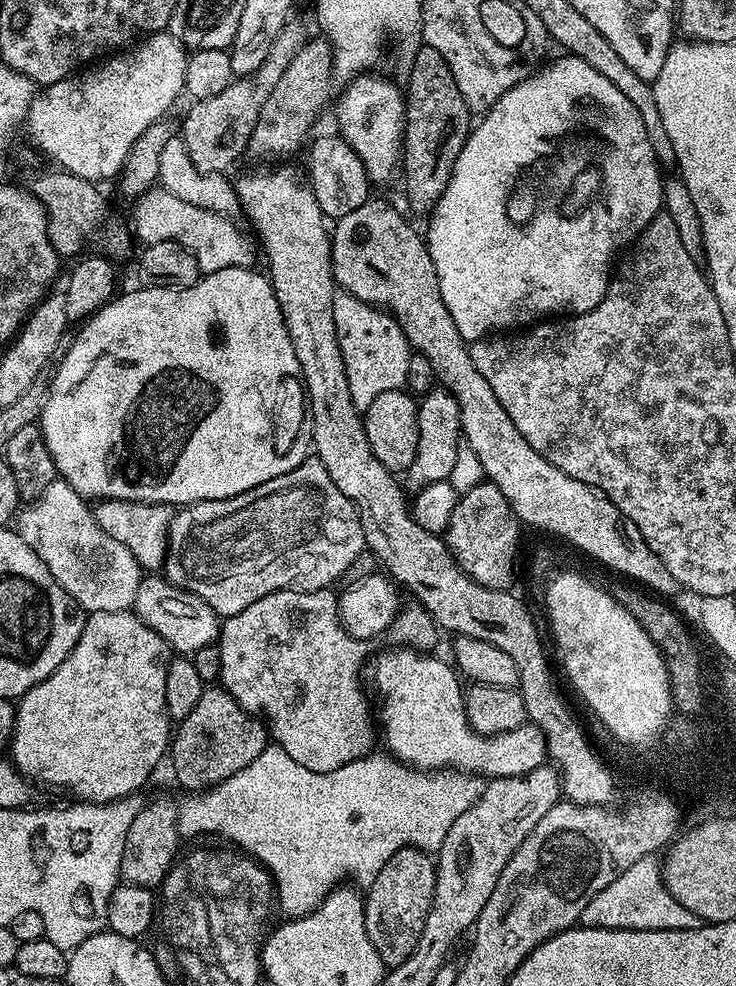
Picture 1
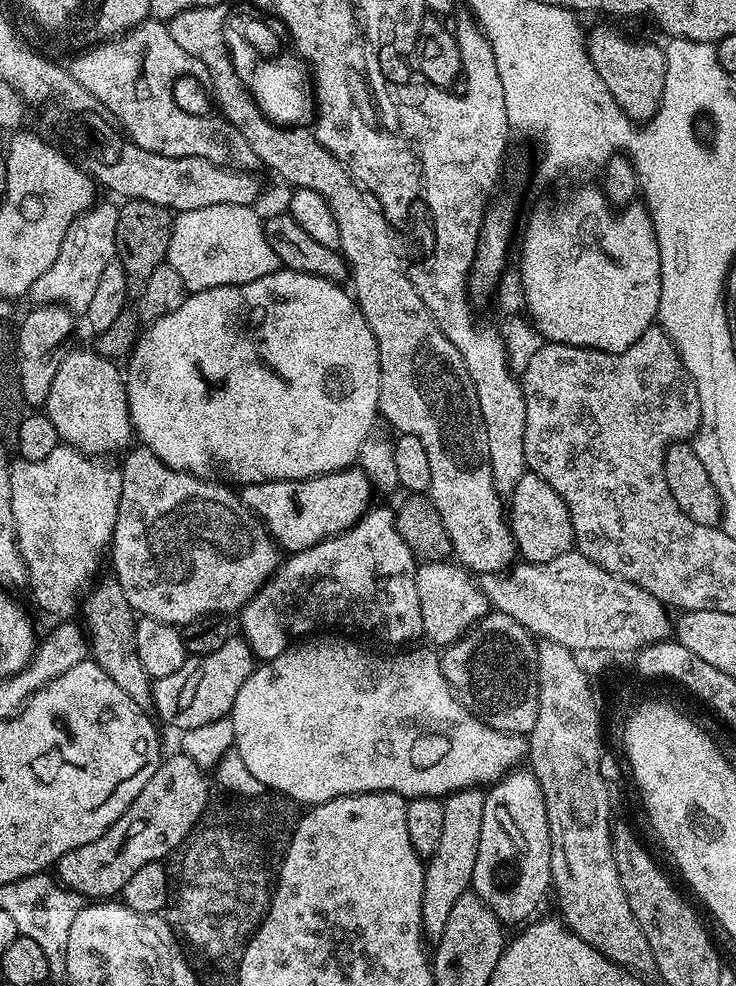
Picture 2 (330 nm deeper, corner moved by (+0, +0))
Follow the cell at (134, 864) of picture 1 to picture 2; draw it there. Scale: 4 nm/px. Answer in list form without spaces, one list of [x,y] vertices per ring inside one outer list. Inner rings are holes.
[[[115,578],[102,580],[87,593],[82,604],[82,624],[86,629],[91,659],[95,660],[98,666],[102,666],[102,670],[106,670],[106,674],[110,674],[110,678],[114,678],[114,682],[118,682],[118,686],[122,686],[122,690],[130,694],[130,698],[134,698],[134,702],[143,712],[151,713],[154,681],[146,674],[146,670],[142,670],[142,658],[138,658],[137,613],[132,611],[130,602],[126,602],[126,594],[122,594],[122,586]]]

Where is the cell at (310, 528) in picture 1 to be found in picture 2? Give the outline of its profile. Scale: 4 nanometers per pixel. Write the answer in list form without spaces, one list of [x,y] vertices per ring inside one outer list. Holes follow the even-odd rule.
[[[143,446],[133,447],[124,458],[124,464],[119,465],[122,474],[122,498],[118,502],[118,518],[114,522],[114,534],[110,545],[110,564],[112,560],[112,568],[116,571],[113,572],[114,578],[122,586],[122,594],[126,594],[126,602],[130,602],[132,611],[140,616],[149,616],[177,626],[194,622],[202,616],[229,614],[228,612],[239,613],[251,596],[272,578],[272,573],[276,571],[282,560],[277,545],[270,539],[264,525],[252,515],[252,511],[240,501],[239,495],[231,487],[219,482],[200,480],[197,476],[191,476],[189,472],[174,470],[163,464],[152,451]]]

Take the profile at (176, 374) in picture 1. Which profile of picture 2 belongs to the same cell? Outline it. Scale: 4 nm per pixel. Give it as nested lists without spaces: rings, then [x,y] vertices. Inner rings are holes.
[[[281,270],[266,274],[266,278],[258,278],[254,282],[214,286],[210,290],[191,293],[182,306],[178,306],[178,310],[151,321],[141,331],[127,364],[128,409],[132,431],[139,443],[152,451],[166,466],[179,472],[189,472],[200,480],[219,482],[225,486],[261,484],[271,480],[308,480],[311,476],[351,468],[357,463],[362,442],[366,442],[372,432],[380,411],[378,342],[374,338],[374,330],[370,330],[370,322],[366,322],[362,310],[356,304],[355,295],[337,281],[301,272]]]

